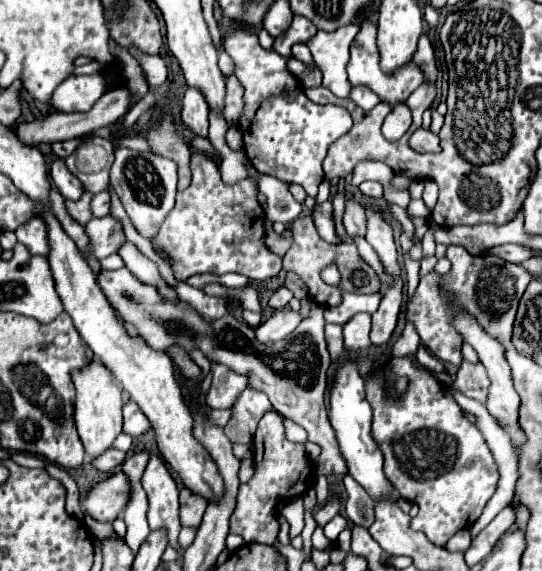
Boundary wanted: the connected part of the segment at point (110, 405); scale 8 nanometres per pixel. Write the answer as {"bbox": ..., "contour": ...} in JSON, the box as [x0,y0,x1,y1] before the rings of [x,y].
{"bbox":[72,360,126,458],"contour":[[[92,360],[82,370],[74,370],[72,380],[76,386],[74,422],[88,458],[96,458],[104,450],[112,448],[114,438],[122,432],[122,406],[126,402],[126,394],[120,384],[116,384],[112,372],[108,372],[108,368],[98,360]]]}

